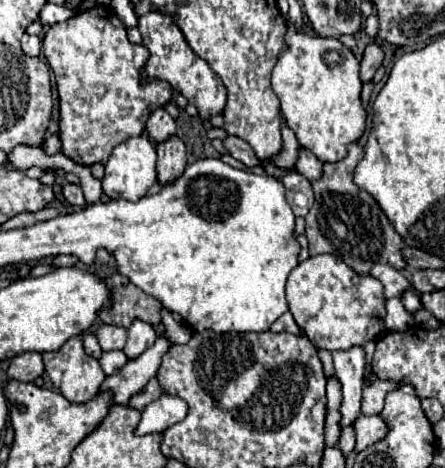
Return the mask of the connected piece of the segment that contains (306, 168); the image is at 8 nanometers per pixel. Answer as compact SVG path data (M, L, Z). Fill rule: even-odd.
M301 147L297 163L295 163L295 169L297 169L297 173L301 173L303 177L307 177L311 181L311 179L319 179L321 177L323 163L311 151L307 151L305 147Z

